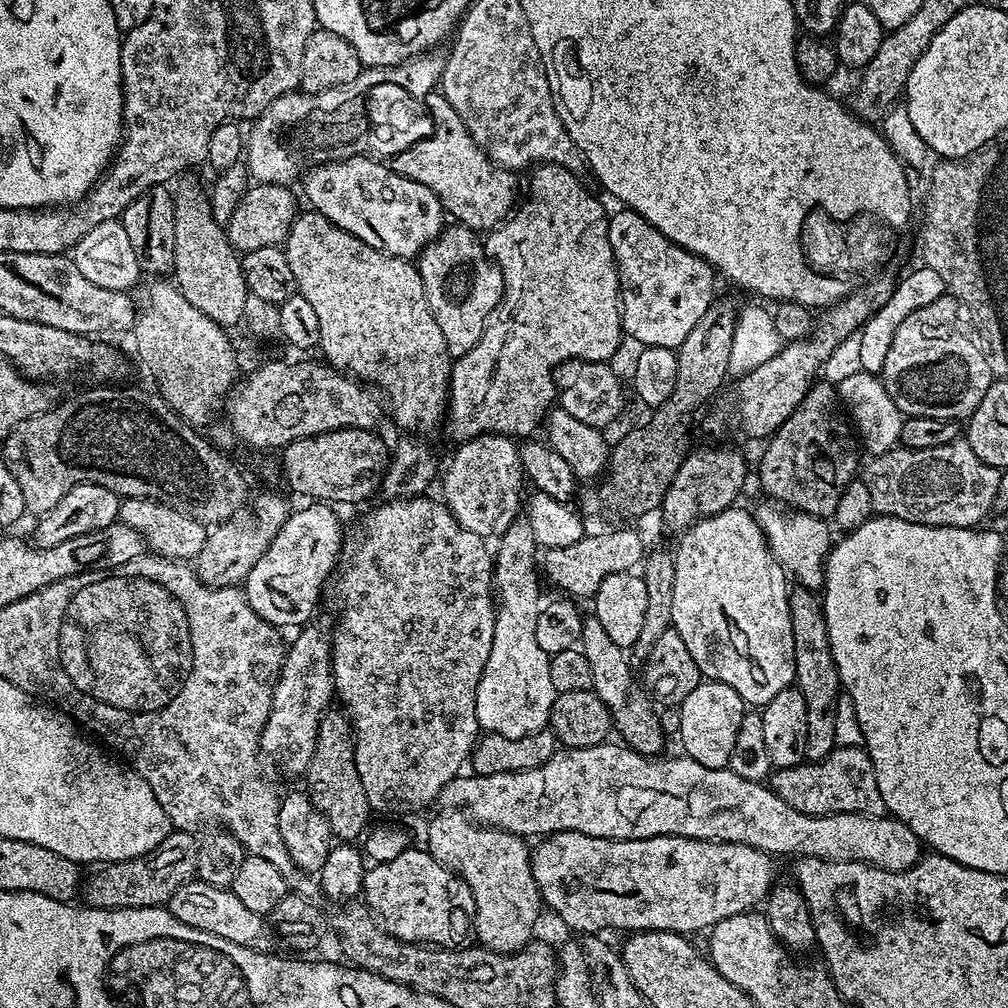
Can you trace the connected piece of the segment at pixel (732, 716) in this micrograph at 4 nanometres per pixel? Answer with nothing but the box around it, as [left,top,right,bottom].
[678,679,746,768]

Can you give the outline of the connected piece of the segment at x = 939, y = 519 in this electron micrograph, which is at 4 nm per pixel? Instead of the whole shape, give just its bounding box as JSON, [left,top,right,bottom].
[862,442,1001,528]

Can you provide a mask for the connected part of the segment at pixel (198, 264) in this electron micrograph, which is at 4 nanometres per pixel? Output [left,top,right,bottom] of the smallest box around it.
[174,185,250,330]

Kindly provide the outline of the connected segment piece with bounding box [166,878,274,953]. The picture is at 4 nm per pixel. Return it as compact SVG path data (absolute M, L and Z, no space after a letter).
M193 878L187 884L178 886L178 890L174 890L166 907L170 915L178 918L178 922L194 930L226 938L226 942L234 942L234 946L246 946L256 952L273 951L274 933L271 923L265 917L254 914L254 910L248 909L228 888L208 885L202 880Z

